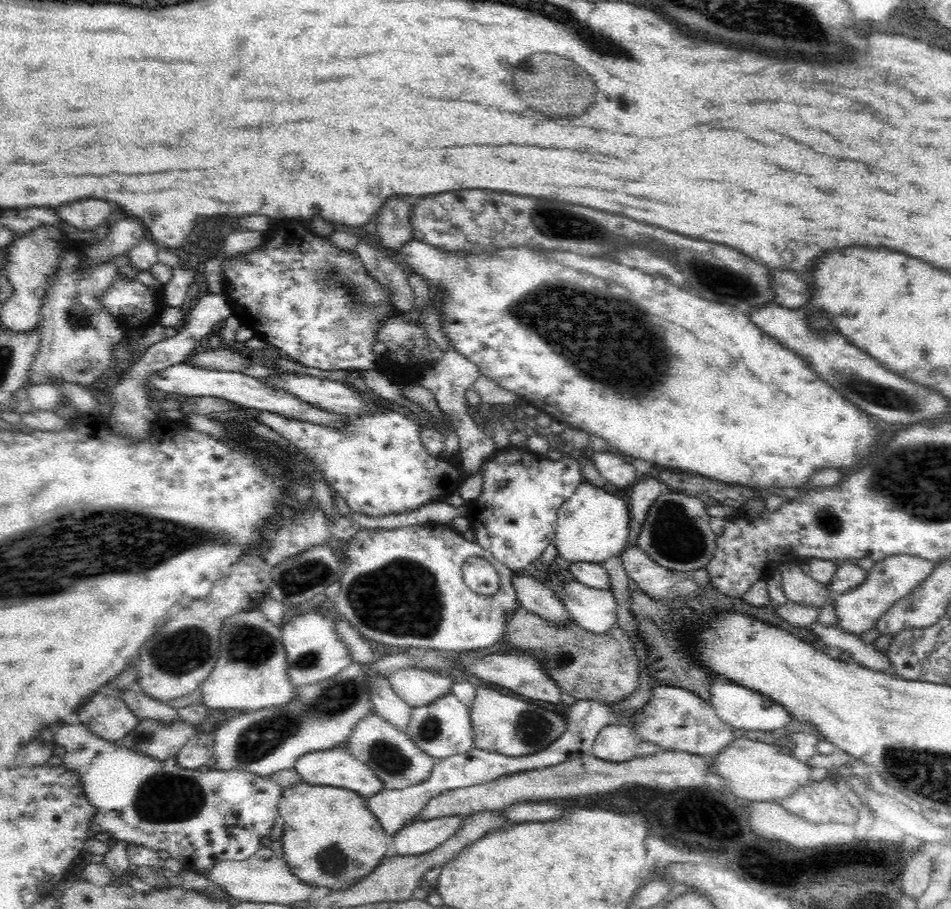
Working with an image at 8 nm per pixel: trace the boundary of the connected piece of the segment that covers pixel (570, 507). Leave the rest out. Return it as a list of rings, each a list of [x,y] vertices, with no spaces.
[[[583,480],[577,492],[558,510],[554,547],[558,556],[569,564],[574,562],[598,562],[620,554],[627,546],[630,532],[628,502],[620,496],[592,486]]]

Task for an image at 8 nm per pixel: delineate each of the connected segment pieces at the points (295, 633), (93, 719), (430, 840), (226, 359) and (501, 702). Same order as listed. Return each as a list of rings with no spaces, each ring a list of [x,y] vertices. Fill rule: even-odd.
[[[315,613],[288,616],[281,625],[281,631],[282,643],[288,659],[288,677],[295,687],[310,686],[310,684],[330,680],[353,663],[352,653],[336,633],[336,627],[330,615]]]
[[[100,695],[80,706],[74,720],[104,740],[120,741],[138,726],[141,718],[120,697]]]
[[[452,815],[410,822],[393,836],[396,855],[418,856],[436,850],[462,828],[464,818]]]
[[[204,349],[204,352],[191,355],[186,361],[193,367],[204,370],[244,372],[250,366],[247,352],[232,352],[227,349]]]
[[[476,683],[476,698],[469,708],[475,747],[503,756],[523,756],[541,752],[566,732],[566,721],[556,712],[508,696]]]

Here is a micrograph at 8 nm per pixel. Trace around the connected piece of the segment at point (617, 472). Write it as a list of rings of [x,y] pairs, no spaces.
[[[609,451],[593,452],[591,460],[595,464],[600,474],[610,484],[617,487],[618,490],[634,486],[637,482],[637,470],[620,456],[616,456]]]

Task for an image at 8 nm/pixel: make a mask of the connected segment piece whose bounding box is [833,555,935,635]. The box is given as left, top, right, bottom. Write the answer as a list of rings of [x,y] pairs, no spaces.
[[[895,555],[877,562],[869,570],[862,584],[848,592],[835,595],[836,599],[833,605],[839,619],[838,626],[840,629],[846,629],[846,631],[856,635],[862,635],[868,629],[875,629],[876,622],[886,612],[889,612],[898,600],[906,598],[916,586],[920,586],[930,576],[934,566],[933,562],[908,555]]]

